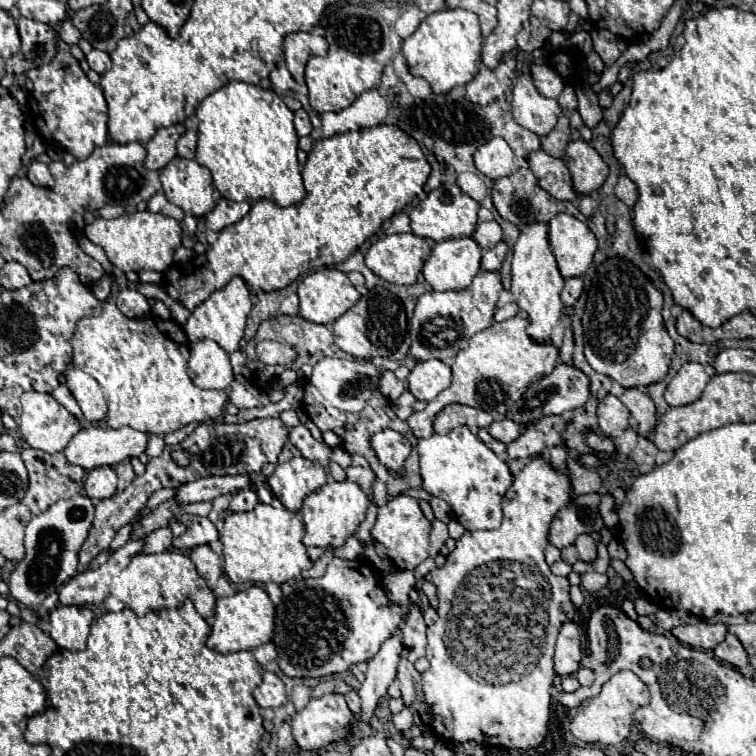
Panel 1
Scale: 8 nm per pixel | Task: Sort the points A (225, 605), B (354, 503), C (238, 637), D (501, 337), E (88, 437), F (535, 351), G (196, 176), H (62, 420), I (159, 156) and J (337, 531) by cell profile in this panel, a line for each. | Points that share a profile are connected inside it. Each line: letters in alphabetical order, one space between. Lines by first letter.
A C
B J
D F
E
G
H
I

